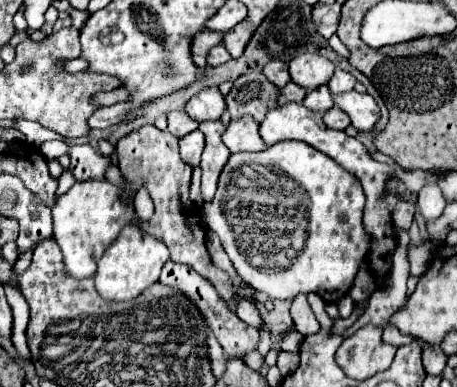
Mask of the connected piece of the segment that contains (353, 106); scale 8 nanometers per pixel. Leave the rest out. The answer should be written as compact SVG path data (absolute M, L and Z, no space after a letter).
M346 91L340 95L334 95L334 103L350 117L352 125L358 131L370 131L380 117L378 105L368 93Z

